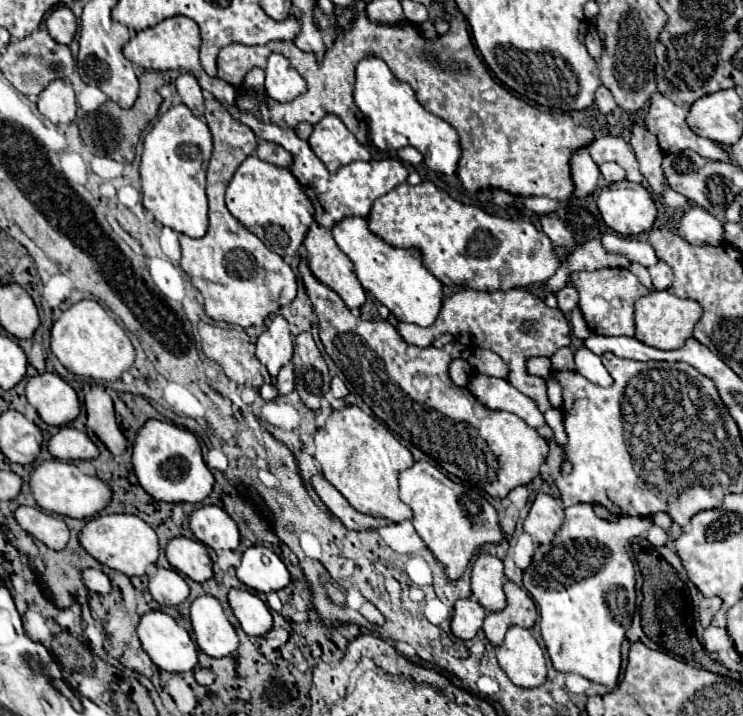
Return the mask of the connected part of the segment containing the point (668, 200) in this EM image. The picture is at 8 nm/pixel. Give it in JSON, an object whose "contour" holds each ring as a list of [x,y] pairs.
{"contour":[[[664,180],[664,204],[688,204],[688,198],[680,196],[678,192],[674,192],[668,184],[668,180]]]}

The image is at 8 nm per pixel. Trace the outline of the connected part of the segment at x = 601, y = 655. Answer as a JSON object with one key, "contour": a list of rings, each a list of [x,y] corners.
{"contour":[[[574,504],[564,510],[564,524],[556,532],[552,544],[548,548],[536,548],[532,564],[524,570],[524,588],[538,606],[542,638],[558,672],[574,672],[608,688],[618,684],[622,666],[620,646],[636,610],[636,572],[626,552],[626,542],[648,532],[650,526],[652,520],[640,516],[620,516],[616,522],[608,522],[598,518],[590,504]]]}

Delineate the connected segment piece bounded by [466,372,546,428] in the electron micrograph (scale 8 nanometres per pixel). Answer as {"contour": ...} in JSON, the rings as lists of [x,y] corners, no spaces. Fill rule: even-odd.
{"contour":[[[474,372],[466,388],[492,410],[512,412],[532,428],[540,428],[546,424],[544,416],[536,408],[536,402],[530,396],[516,390],[504,378],[494,378],[494,376]]]}

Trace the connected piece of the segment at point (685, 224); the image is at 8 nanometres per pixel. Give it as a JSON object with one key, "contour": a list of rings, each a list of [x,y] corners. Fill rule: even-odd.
{"contour":[[[690,206],[678,222],[678,236],[690,244],[722,244],[722,234],[722,222],[698,206]]]}

